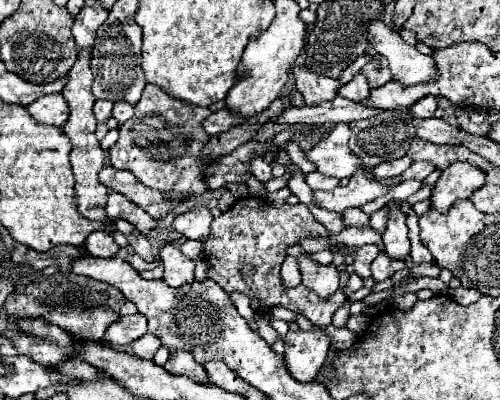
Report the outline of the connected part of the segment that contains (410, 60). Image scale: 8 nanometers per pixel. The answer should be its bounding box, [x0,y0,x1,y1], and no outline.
[368,20,438,86]

